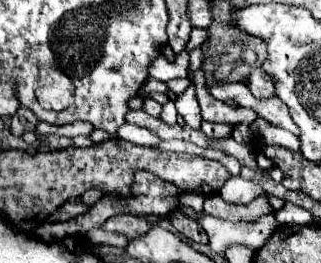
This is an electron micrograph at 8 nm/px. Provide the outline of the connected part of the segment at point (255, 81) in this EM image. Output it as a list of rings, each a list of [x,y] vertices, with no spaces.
[[[256,68],[252,74],[250,74],[250,92],[262,100],[266,96],[274,96],[274,84],[270,80],[270,76],[262,70],[262,68]]]

